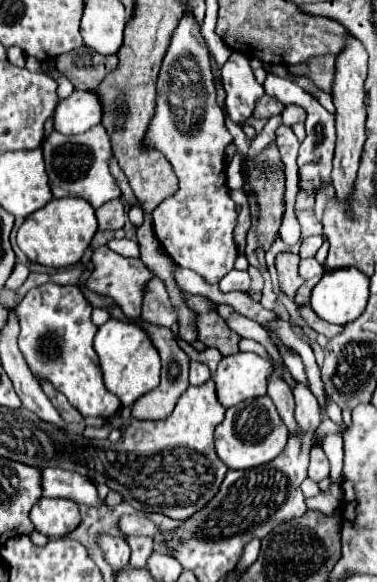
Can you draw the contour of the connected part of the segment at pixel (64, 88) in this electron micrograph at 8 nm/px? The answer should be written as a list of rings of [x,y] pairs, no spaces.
[[[48,61],[48,65],[52,67],[52,77],[58,81],[58,95],[60,95],[60,99],[70,97],[70,95],[72,95],[72,91],[74,91],[72,83],[70,83],[70,81],[66,81],[62,75],[58,75],[58,73],[56,73],[56,69],[54,69],[54,61]]]

